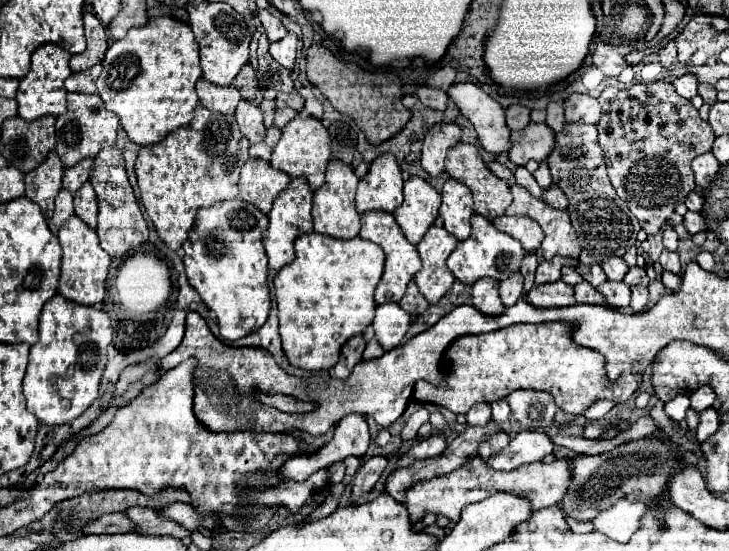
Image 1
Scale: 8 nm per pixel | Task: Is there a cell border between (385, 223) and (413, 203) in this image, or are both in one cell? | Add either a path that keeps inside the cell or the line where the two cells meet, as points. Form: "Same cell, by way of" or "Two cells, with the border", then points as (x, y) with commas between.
Two cells, with the border (392, 213), (404, 237), (412, 245), (416, 246)

